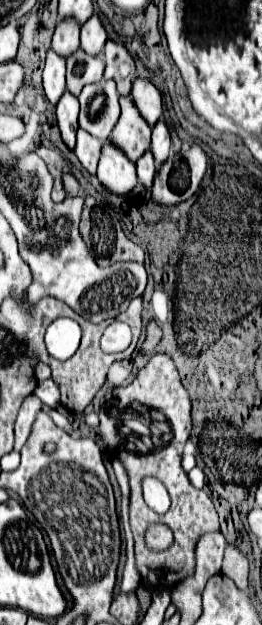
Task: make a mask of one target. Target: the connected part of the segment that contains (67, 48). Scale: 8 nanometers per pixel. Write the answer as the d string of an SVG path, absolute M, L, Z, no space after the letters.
M61 20L57 24L57 28L55 28L51 48L61 58L69 58L79 48L79 26L77 26L77 22L65 22L65 20Z

